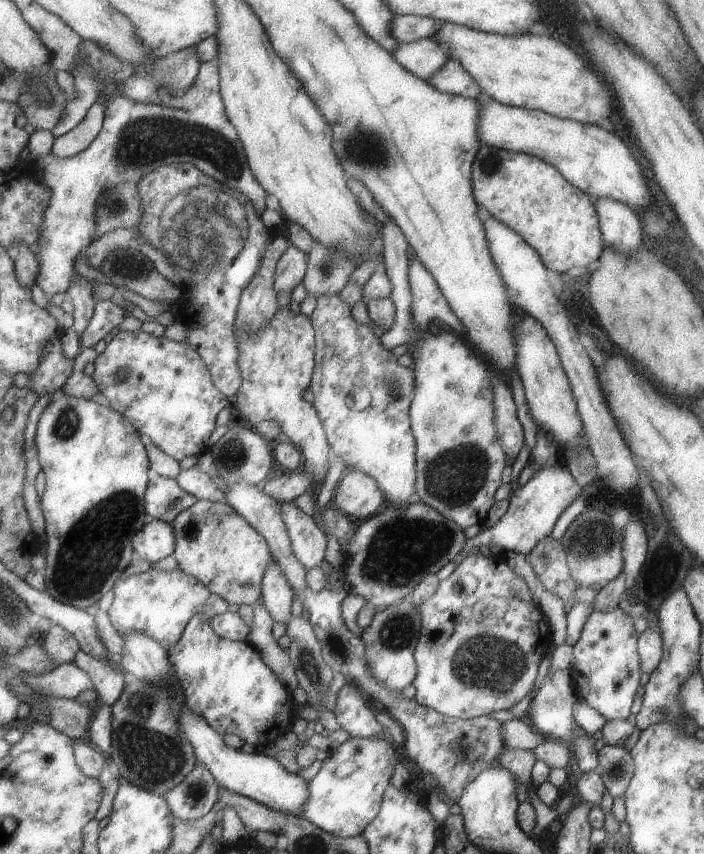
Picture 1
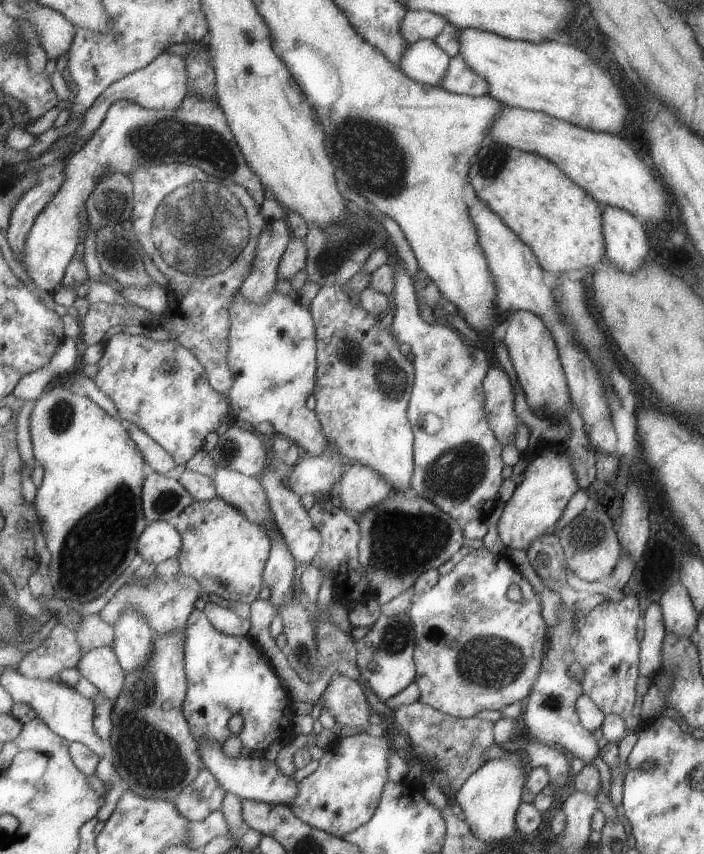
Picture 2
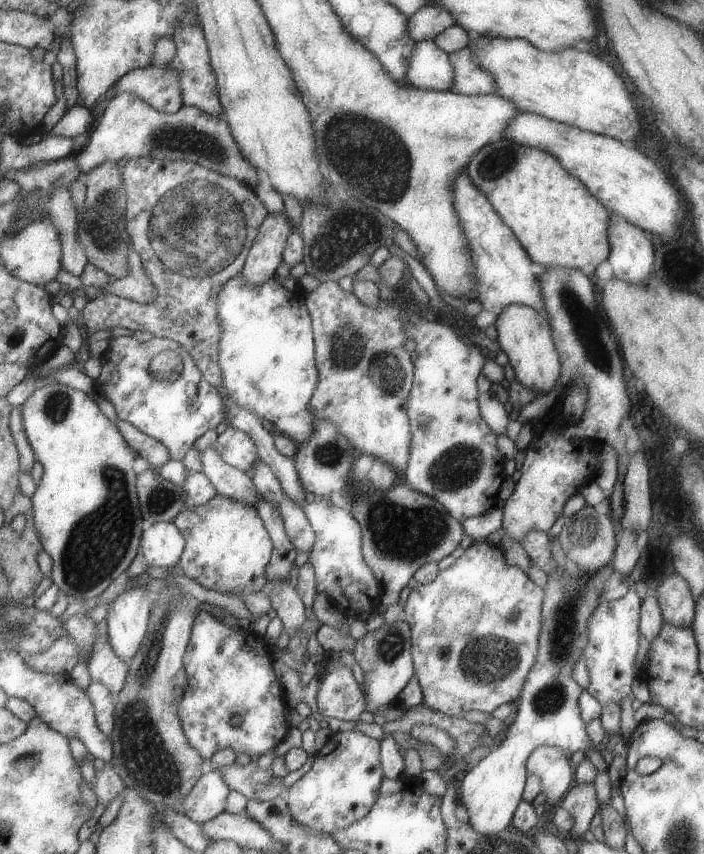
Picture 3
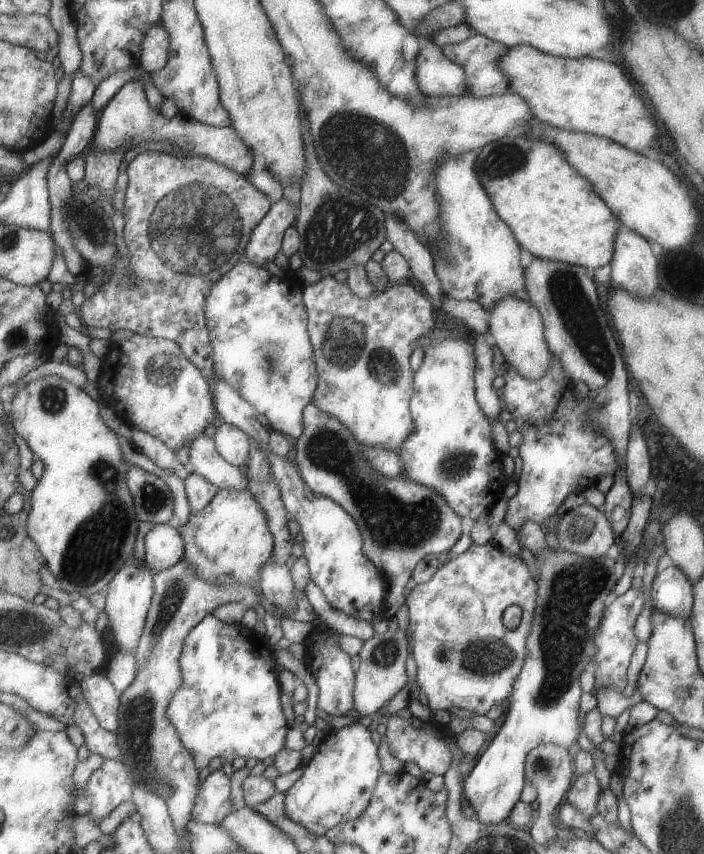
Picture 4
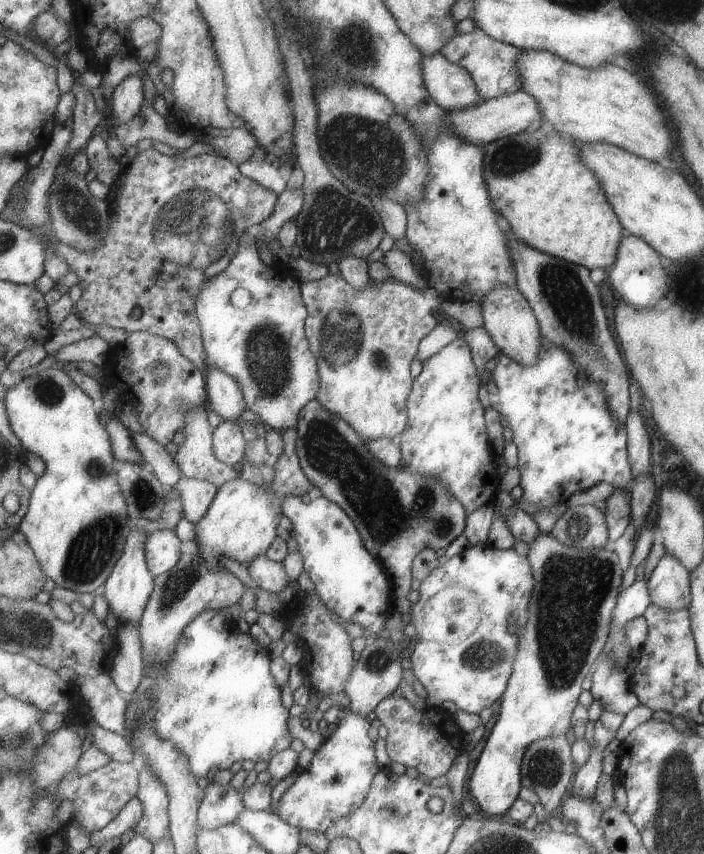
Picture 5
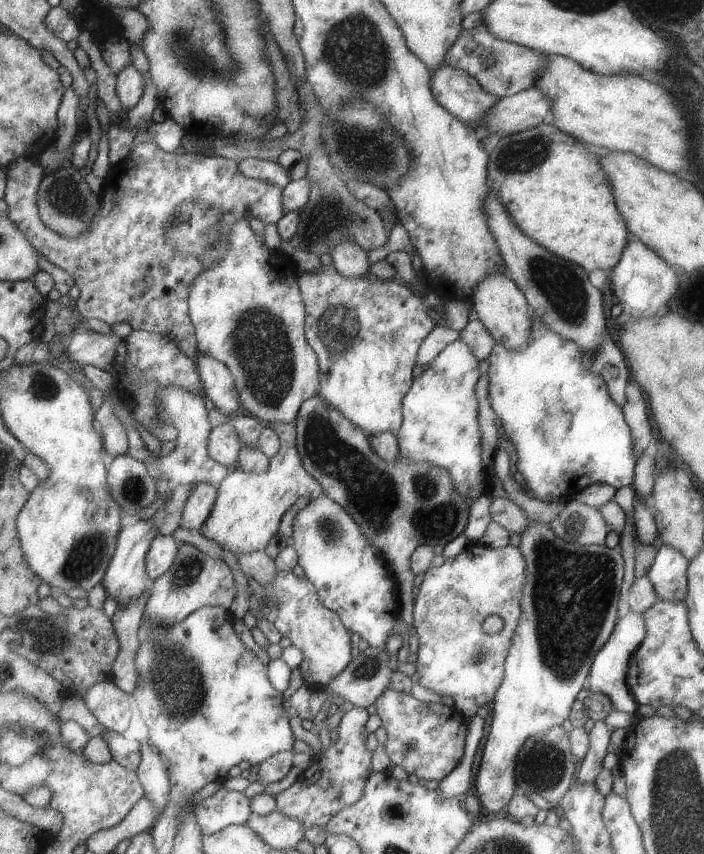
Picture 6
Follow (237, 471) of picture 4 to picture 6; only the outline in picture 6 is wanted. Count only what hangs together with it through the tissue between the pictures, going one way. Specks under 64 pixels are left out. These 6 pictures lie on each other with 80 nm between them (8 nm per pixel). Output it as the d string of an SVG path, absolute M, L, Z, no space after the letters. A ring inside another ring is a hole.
M181 387L161 388L156 397L161 400L161 408L169 414L172 426L177 430L174 448L168 455L156 456L153 459L153 454L145 447L141 433L135 430L135 420L132 418L129 406L117 398L115 399L114 411L127 427L128 437L130 438L130 454L148 465L150 473L156 480L161 477L169 479L171 490L176 488L178 484L195 485L196 483L206 482L220 485L231 474L229 473L231 470L227 468L227 465L222 465L210 455L209 439L214 428L211 427L211 422L209 422L209 410L205 406L205 400Z

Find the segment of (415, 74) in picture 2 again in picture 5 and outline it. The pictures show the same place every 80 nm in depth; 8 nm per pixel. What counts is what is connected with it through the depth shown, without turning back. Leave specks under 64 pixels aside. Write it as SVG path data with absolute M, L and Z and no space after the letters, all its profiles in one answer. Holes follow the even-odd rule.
M440 51L423 56L420 67L429 96L444 110L462 109L483 100L476 93L469 73L461 65L449 62Z

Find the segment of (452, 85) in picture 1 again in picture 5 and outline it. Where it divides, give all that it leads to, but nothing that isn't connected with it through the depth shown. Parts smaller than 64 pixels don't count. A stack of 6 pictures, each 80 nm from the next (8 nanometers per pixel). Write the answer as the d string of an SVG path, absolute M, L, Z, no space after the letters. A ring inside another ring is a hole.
M480 28L465 34L454 34L439 51L449 62L461 65L469 73L481 99L494 99L521 89L514 62L522 49L487 36Z

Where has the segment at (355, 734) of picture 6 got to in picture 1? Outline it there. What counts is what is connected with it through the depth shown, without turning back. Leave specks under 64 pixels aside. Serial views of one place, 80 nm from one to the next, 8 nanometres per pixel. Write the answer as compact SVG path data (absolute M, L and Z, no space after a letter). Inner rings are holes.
M350 737L324 760L319 774L308 781L312 796L299 816L338 837L354 837L377 818L384 806L384 796L396 771L396 745L385 738Z

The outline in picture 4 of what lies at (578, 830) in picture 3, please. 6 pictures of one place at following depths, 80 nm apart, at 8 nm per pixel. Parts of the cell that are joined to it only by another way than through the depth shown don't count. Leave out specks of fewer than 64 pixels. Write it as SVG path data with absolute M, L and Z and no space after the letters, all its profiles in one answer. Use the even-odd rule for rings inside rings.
M592 769L584 775L575 776L569 790L565 793L563 802L572 805L577 812L589 819L597 814L596 806L599 793L599 784L597 784Z

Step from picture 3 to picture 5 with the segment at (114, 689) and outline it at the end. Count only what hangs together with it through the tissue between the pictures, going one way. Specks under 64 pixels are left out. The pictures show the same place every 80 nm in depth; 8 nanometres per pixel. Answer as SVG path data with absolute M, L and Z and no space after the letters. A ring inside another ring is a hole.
M118 625L118 650L109 674L113 682L128 696L141 686L146 670L139 625Z

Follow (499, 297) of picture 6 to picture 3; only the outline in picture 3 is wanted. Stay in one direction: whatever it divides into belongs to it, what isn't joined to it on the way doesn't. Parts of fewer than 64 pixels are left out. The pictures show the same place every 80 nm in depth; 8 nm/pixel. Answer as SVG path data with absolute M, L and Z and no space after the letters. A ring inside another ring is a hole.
M509 305L496 315L494 327L497 334L496 342L498 342L499 348L506 354L508 363L514 370L514 378L518 383L533 393L541 393L541 396L547 392L551 392L555 388L555 384L557 384L561 373L560 360L553 344L548 320L532 308L523 305Z

